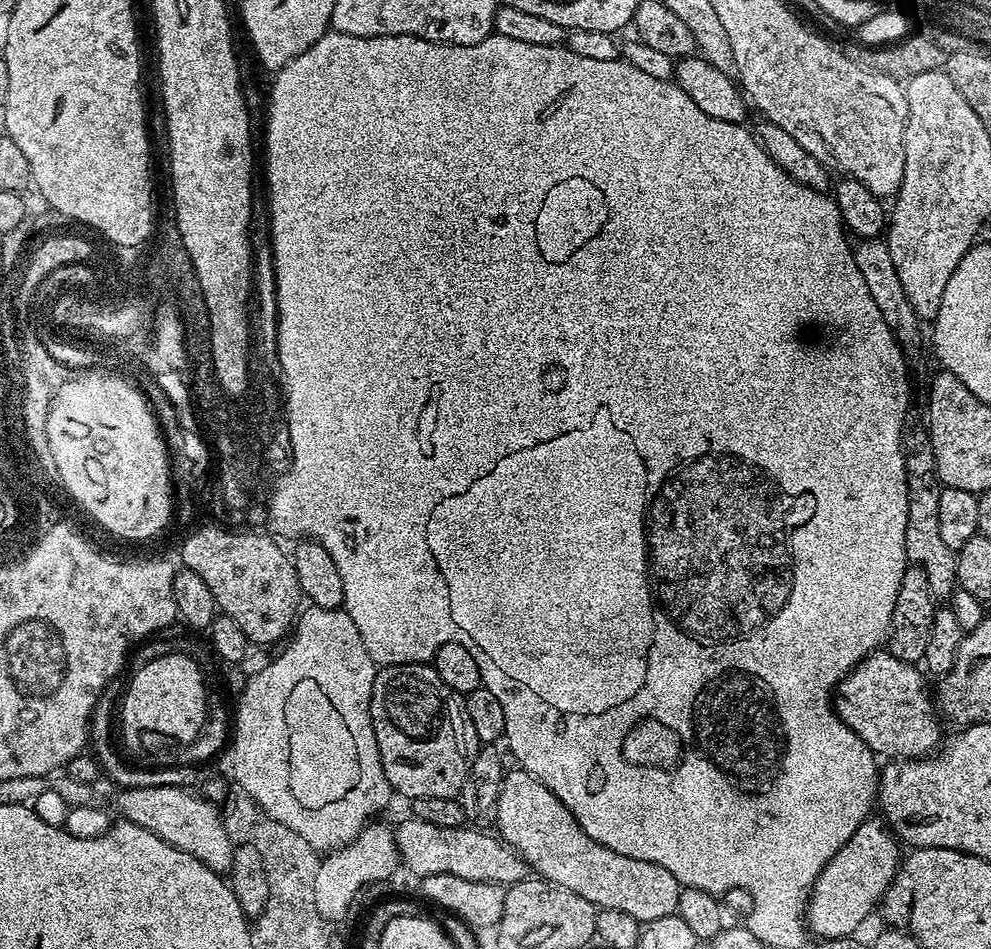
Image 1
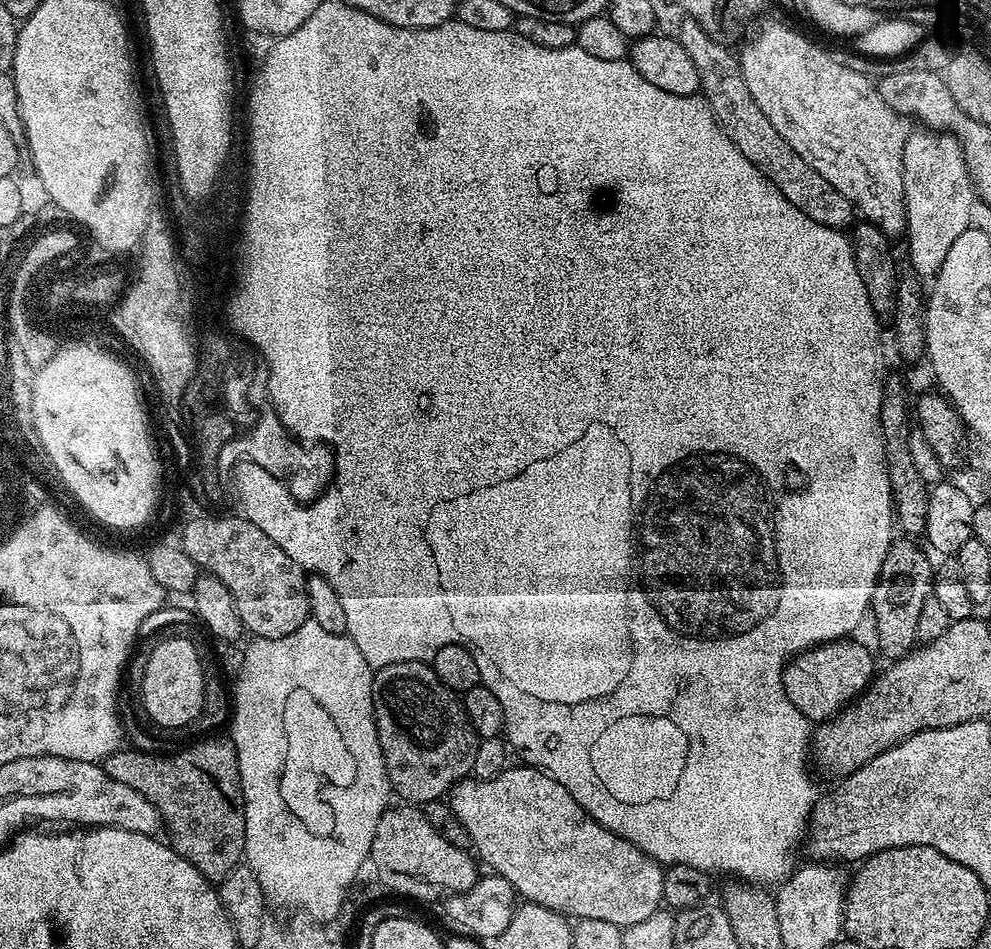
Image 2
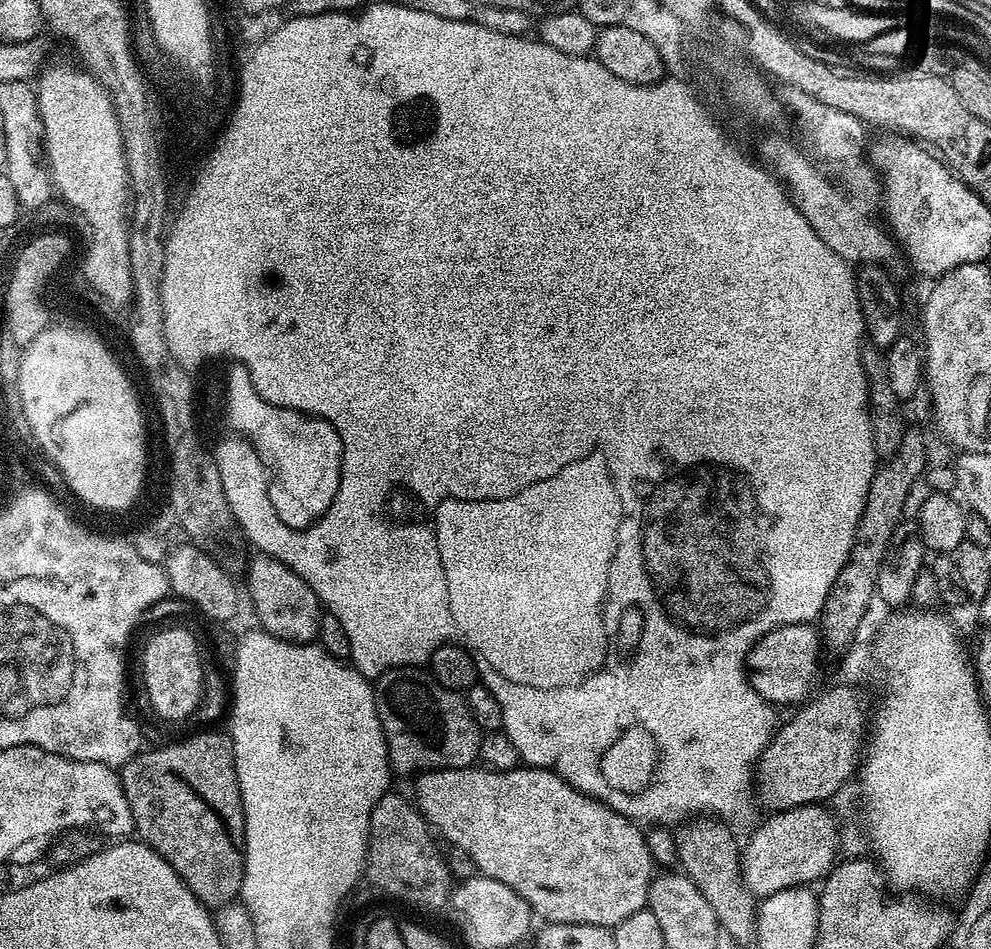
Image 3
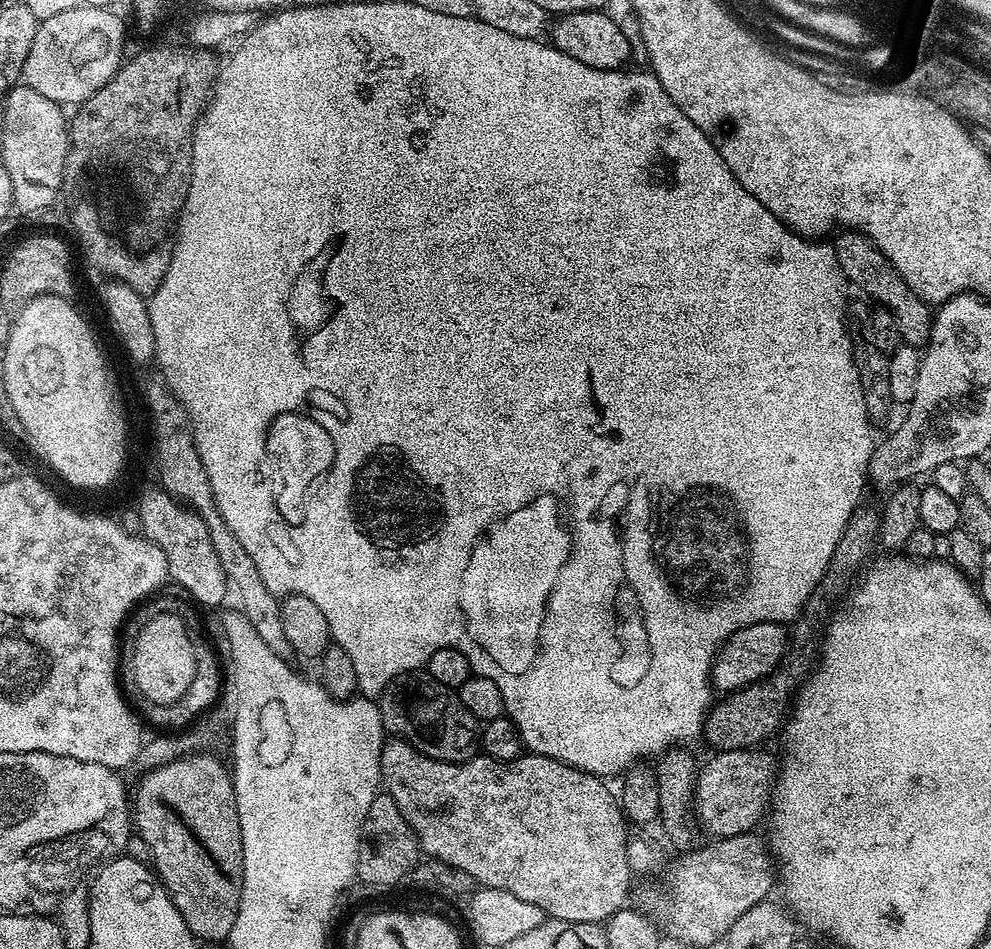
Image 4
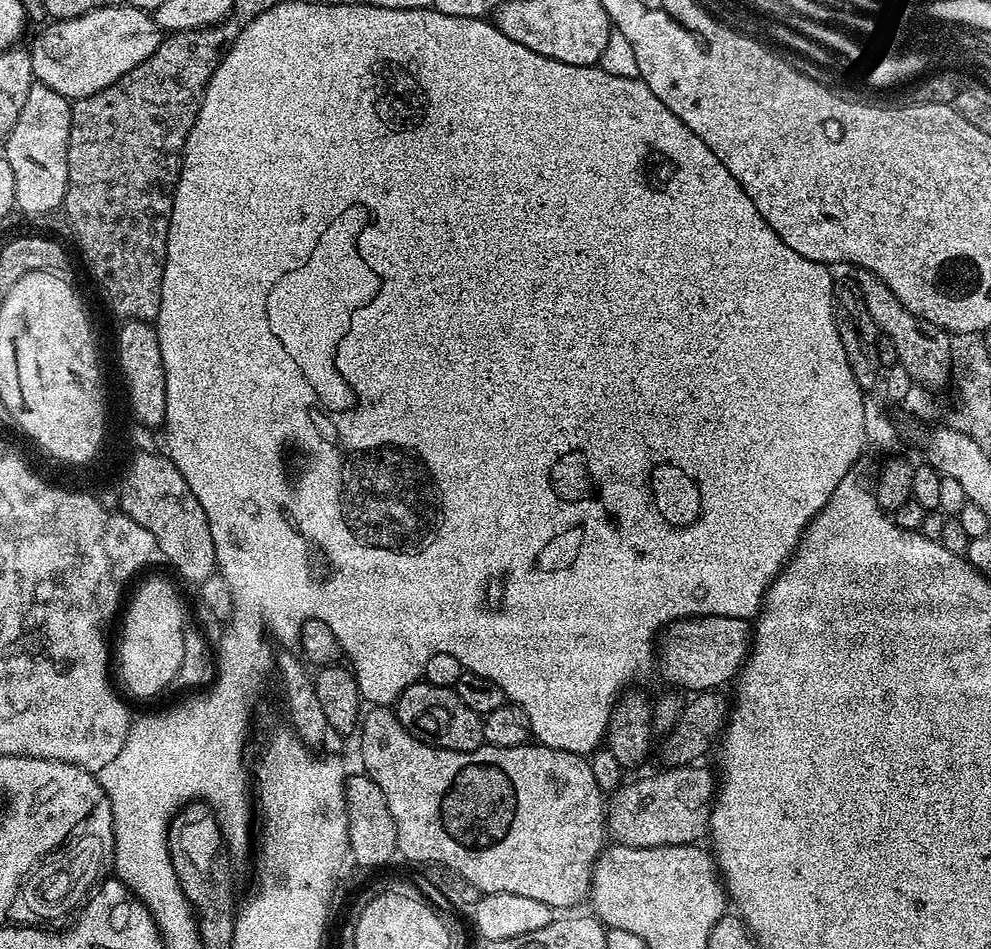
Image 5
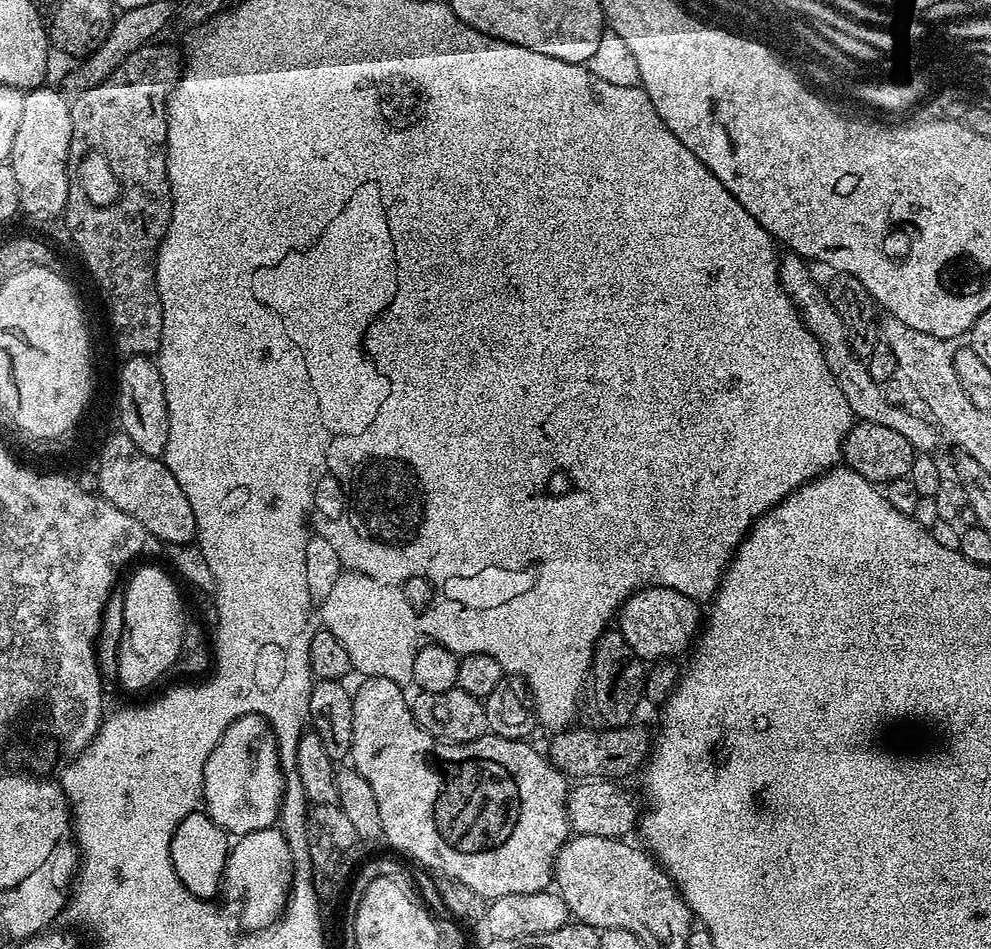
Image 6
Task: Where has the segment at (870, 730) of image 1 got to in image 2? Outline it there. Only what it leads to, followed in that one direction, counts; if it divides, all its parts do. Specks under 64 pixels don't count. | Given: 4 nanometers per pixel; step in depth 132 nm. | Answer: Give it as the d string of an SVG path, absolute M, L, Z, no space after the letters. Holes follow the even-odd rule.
M845 638L842 640L830 640L827 644L818 644L815 648L809 648L806 652L801 652L799 656L788 661L784 666L784 689L802 710L802 714L809 722L823 722L831 720L838 712L844 711L857 696L867 689L874 679L872 672L872 656L868 653L868 648L864 644L859 644L856 638Z

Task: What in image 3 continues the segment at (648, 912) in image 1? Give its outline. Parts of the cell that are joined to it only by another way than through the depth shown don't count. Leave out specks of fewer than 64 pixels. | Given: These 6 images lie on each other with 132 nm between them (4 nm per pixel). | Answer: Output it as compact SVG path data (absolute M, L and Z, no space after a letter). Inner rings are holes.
M469 766L467 768L434 768L431 772L422 772L415 777L416 780L416 796L414 795L414 803L420 810L421 816L428 821L429 825L437 833L441 832L449 841L447 842L451 847L462 850L466 854L470 854L470 858L474 858L476 863L477 873L494 878L498 882L506 882L506 886L510 886L510 890L514 890L521 898L532 907L533 913L537 917L545 916L543 919L549 924L593 924L594 926L602 926L609 930L616 927L617 924L621 924L626 918L630 918L630 914L638 914L639 912L645 911L648 903L648 891L650 890L651 882L654 877L654 861L652 859L652 851L646 846L646 838L644 837L645 829L641 827L639 823L630 818L626 818L622 814L618 814L610 806L606 806L601 800L595 800L593 796L587 796L585 792L579 792L574 786L570 786L570 782L566 782L561 778L558 773L553 772L550 768L533 768L531 766L521 766L514 770L506 770L505 772L494 772L490 768L483 766Z

